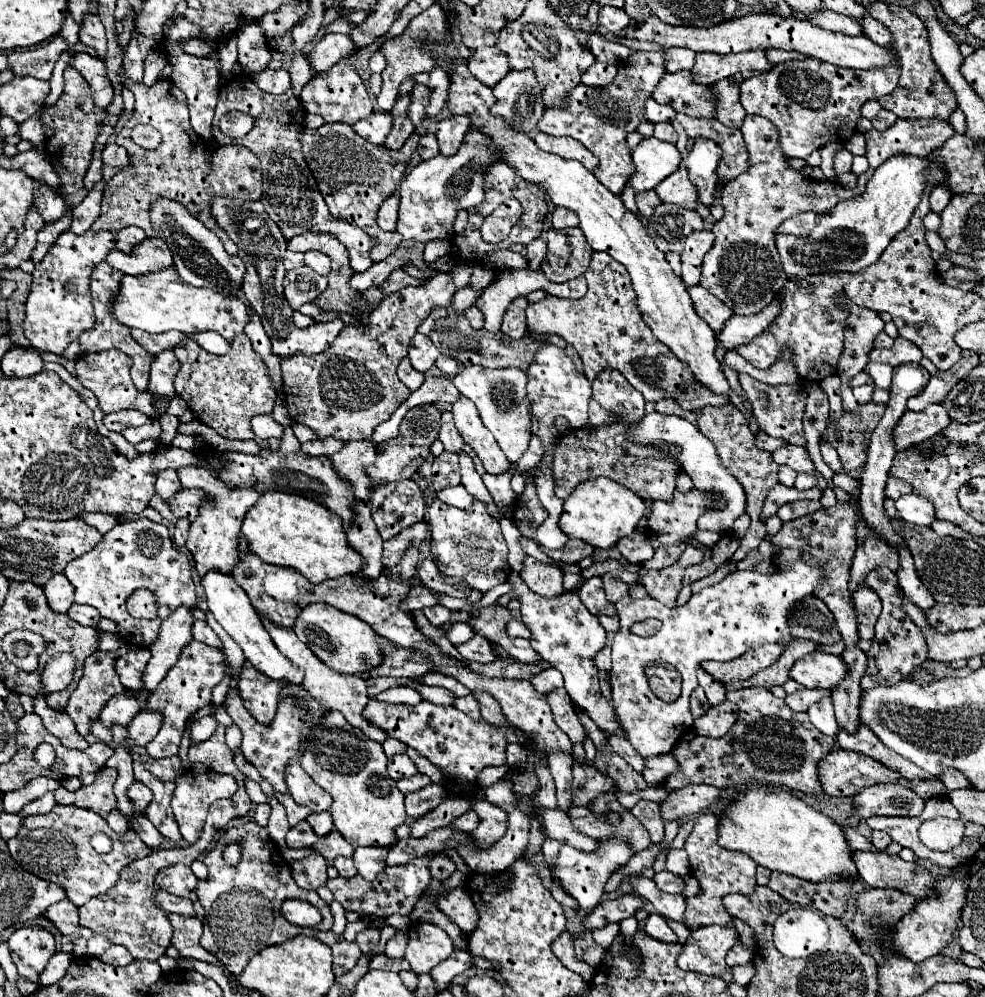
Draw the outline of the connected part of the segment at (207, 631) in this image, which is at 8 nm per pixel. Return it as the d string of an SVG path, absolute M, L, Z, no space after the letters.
M202 620L194 622L194 640L202 642L202 644L208 644L208 646L214 646L214 648L222 648L222 642L216 636L216 632Z

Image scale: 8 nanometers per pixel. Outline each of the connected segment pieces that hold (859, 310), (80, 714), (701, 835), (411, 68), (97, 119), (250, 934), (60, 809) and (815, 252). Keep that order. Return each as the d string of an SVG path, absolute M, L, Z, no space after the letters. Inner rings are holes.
M848 304L848 318L844 326L844 350L838 358L838 368L836 374L842 380L842 406L846 412L852 412L858 402L852 394L852 388L848 386L850 378L856 376L866 364L868 364L868 354L872 350L872 342L878 332L882 332L884 322L874 310Z
M122 646L118 650L94 654L102 658L102 664L104 664L102 674L90 670L90 676L84 674L80 680L80 686L72 692L66 712L74 720L76 730L82 736L90 734L90 724L92 720L98 720L98 712L102 712L102 706L106 706L108 698L124 692L124 686L120 684L118 674L114 670L114 662L120 658L120 654L126 654L126 652L128 648Z
M698 814L694 818L694 830L686 840L686 852L690 860L692 876L700 884L700 892L692 898L686 898L686 928L698 928L708 924L734 926L732 916L726 912L722 898L728 894L752 894L756 888L756 862L744 852L732 852L718 846L718 816L716 814Z
M436 2L436 4L432 4L428 10L424 10L424 12L418 14L416 18L412 18L412 22L408 24L408 28L406 28L406 32L404 32L402 36L396 36L396 38L384 42L382 54L384 54L388 66L386 66L386 70L382 72L384 84L382 84L382 92L380 92L380 96L378 96L378 106L380 106L380 110L384 110L384 112L390 112L390 110L392 110L392 106L394 106L394 102L396 102L396 98L398 98L398 86L400 86L408 76L418 74L418 72L430 72L430 70L434 68L436 58L434 58L430 52L422 50L422 44L426 44L426 38L428 38L428 42L432 42L432 40L442 42L446 34L448 34L446 18L444 18L444 12L442 12L440 4Z
M66 68L64 70L64 92L62 92L60 100L56 102L56 106L42 110L40 118L50 130L54 130L54 134L50 138L46 138L46 156L50 158L54 172L62 180L58 194L62 194L62 198L70 206L78 206L84 200L84 196L88 194L82 180L92 162L94 140L98 136L104 116L106 116L106 110L100 110L92 102L92 90L90 90L88 82L74 68Z
M246 820L244 826L222 832L216 848L206 854L204 864L208 866L210 876L208 880L200 880L196 890L198 900L206 912L200 946L214 954L230 974L238 976L246 968L250 958L266 946L286 942L288 938L294 938L298 934L316 936L318 930L332 928L332 914L328 904L316 892L300 890L296 886L290 874L290 866L278 852L278 846L270 840L266 828L260 828L254 820ZM232 842L242 846L242 858L238 866L228 866L222 858L224 848ZM286 898L300 898L314 904L322 912L322 924L316 928L300 928L286 922L280 914L280 906Z
M56 804L52 812L42 816L26 816L18 834L6 842L10 856L30 874L54 882L66 890L66 898L74 906L82 906L90 898L110 890L122 872L122 836L108 828L108 822L84 808ZM104 832L112 840L108 854L98 854L90 846L90 836Z
M894 156L878 166L870 182L866 182L866 190L854 202L842 202L822 216L802 212L782 222L776 234L776 246L786 276L802 280L812 274L858 272L874 264L890 240L908 226L926 188L926 170L928 162L924 158Z

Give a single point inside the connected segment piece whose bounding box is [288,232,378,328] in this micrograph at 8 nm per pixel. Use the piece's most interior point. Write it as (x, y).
(339, 301)

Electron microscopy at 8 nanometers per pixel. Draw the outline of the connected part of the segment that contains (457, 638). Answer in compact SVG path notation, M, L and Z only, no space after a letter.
M456 622L446 630L446 638L452 644L462 644L468 642L474 636L474 630L470 630L470 626L466 626L466 622Z

